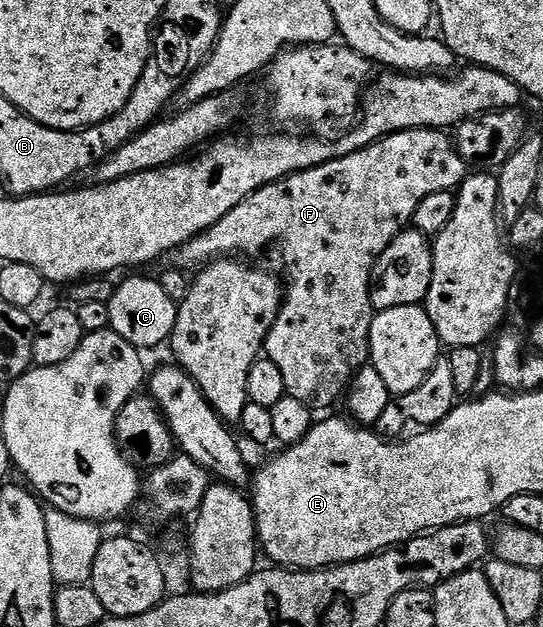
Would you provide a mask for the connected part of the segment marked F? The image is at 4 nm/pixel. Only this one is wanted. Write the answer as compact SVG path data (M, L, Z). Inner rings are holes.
M411 128L394 132L348 156L337 156L322 166L295 172L285 180L258 189L250 198L234 206L226 218L179 249L179 263L203 266L213 258L232 258L237 254L252 258L248 256L260 256L267 248L276 247L288 271L288 284L286 280L286 295L274 326L268 331L264 352L267 359L282 370L287 395L298 398L298 402L306 402L313 410L328 408L340 395L345 395L359 370L370 360L368 343L374 315L372 290L377 260L393 238L411 225L414 210L418 210L422 198L438 194L438 190L459 189L469 175L470 165L447 131Z

